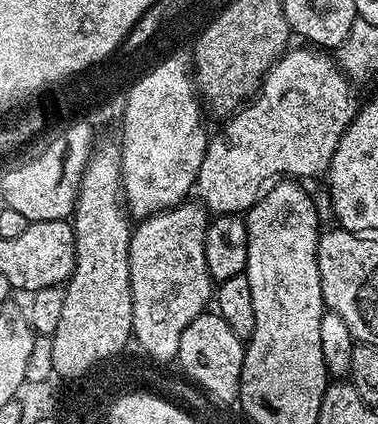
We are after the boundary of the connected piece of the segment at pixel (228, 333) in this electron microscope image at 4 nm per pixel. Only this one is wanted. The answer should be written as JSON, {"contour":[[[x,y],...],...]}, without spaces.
{"contour":[[[206,311],[199,314],[181,333],[179,339],[179,351],[177,357],[185,363],[185,368],[197,377],[202,384],[208,385],[213,392],[220,394],[220,397],[231,398],[239,396],[241,391],[241,372],[243,371],[243,359],[245,358],[246,342],[231,327],[227,325],[227,319],[223,319],[216,311]]]}

